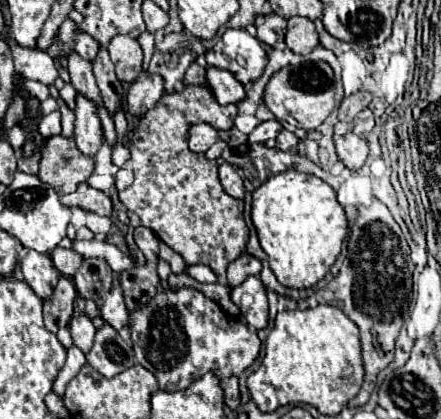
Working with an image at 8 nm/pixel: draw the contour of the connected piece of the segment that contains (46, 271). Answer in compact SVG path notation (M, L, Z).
M28 249L26 257L20 263L20 269L22 269L24 281L32 287L32 291L38 297L46 299L52 295L60 273L56 271L48 253L38 253L38 251Z

